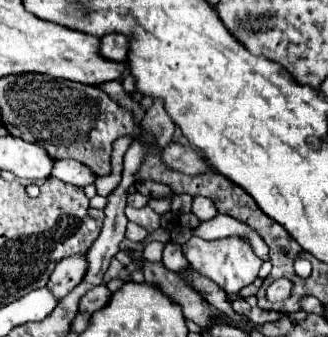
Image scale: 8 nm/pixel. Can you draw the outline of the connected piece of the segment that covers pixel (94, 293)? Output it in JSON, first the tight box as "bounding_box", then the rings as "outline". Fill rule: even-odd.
{"bounding_box":[79,284,111,314],"outline":[[[101,284],[101,286],[89,290],[89,292],[81,298],[79,312],[89,312],[89,314],[93,314],[93,312],[105,308],[107,302],[109,302],[109,298],[111,298],[111,292],[107,290],[105,284]]]}

